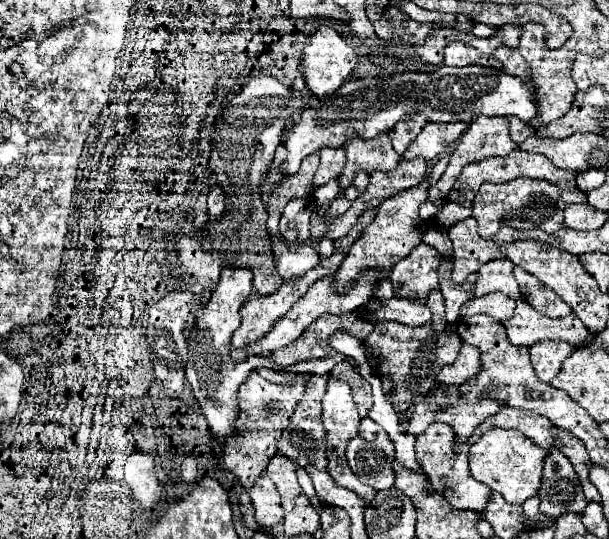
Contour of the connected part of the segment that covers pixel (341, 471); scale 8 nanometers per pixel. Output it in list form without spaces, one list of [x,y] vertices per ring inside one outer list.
[[[329,379],[327,381],[327,391],[323,395],[323,413],[321,413],[321,421],[323,421],[323,427],[325,427],[325,439],[327,439],[327,467],[329,467],[329,475],[335,483],[339,483],[341,487],[345,489],[351,489],[353,493],[357,493],[367,505],[375,499],[375,489],[371,489],[369,485],[363,485],[349,469],[347,461],[345,461],[345,447],[347,447],[347,441],[351,441],[351,437],[355,437],[357,429],[359,429],[359,415],[357,415],[357,407],[353,403],[353,397],[351,397],[351,389],[347,383],[343,381],[335,381],[335,379]]]

